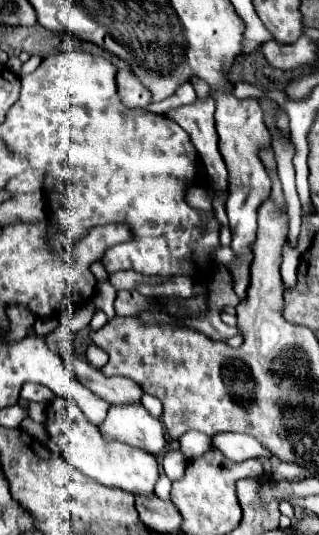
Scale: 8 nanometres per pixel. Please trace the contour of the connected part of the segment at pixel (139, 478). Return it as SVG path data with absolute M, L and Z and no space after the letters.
M56 397L48 409L48 435L60 447L62 457L82 471L84 475L100 481L102 485L120 487L132 495L150 495L154 493L154 483L158 481L158 461L152 453L140 451L136 447L124 447L124 443L104 443L98 427L92 425L76 403Z

